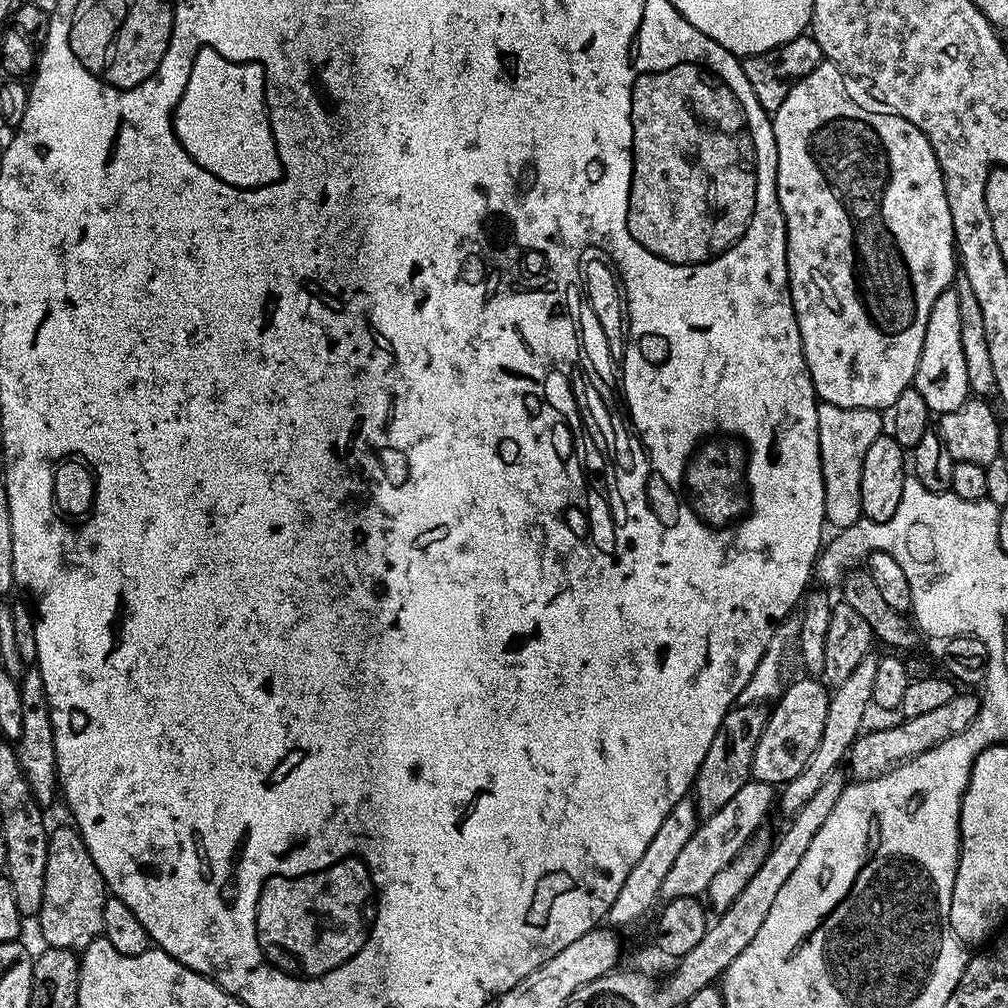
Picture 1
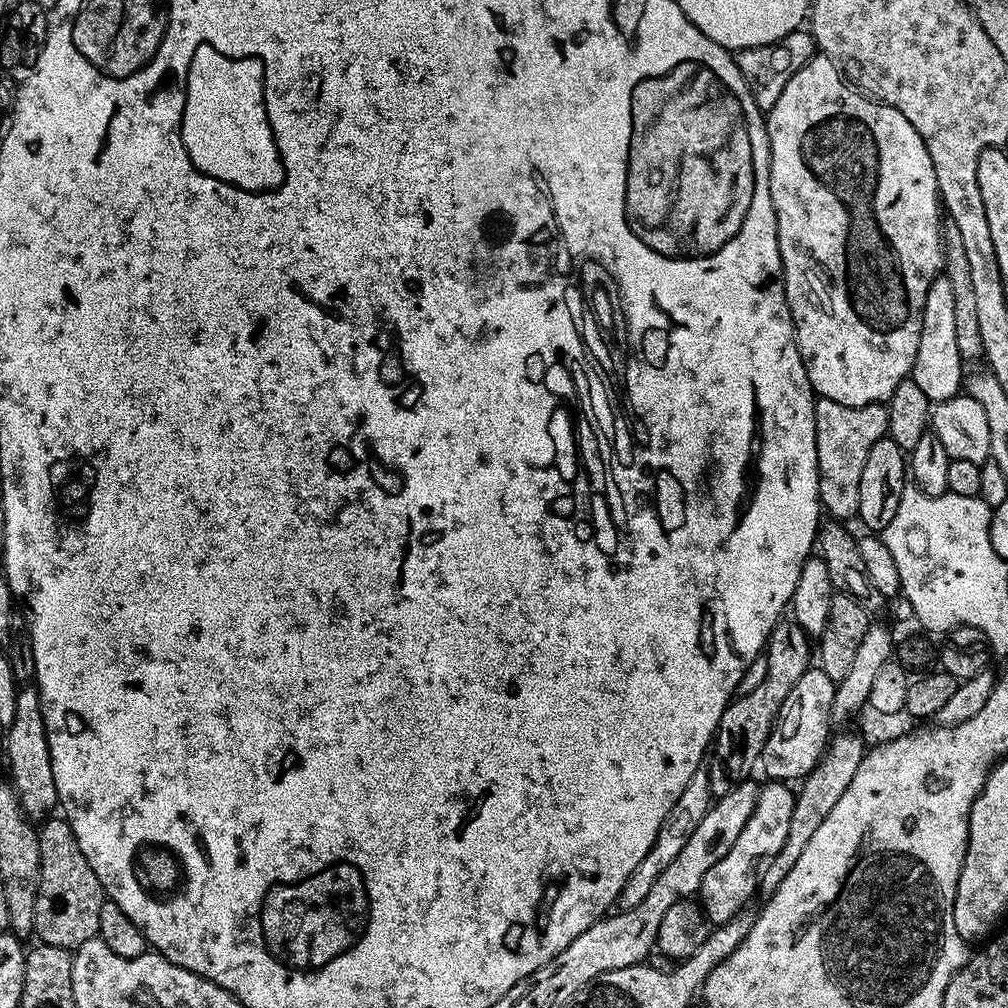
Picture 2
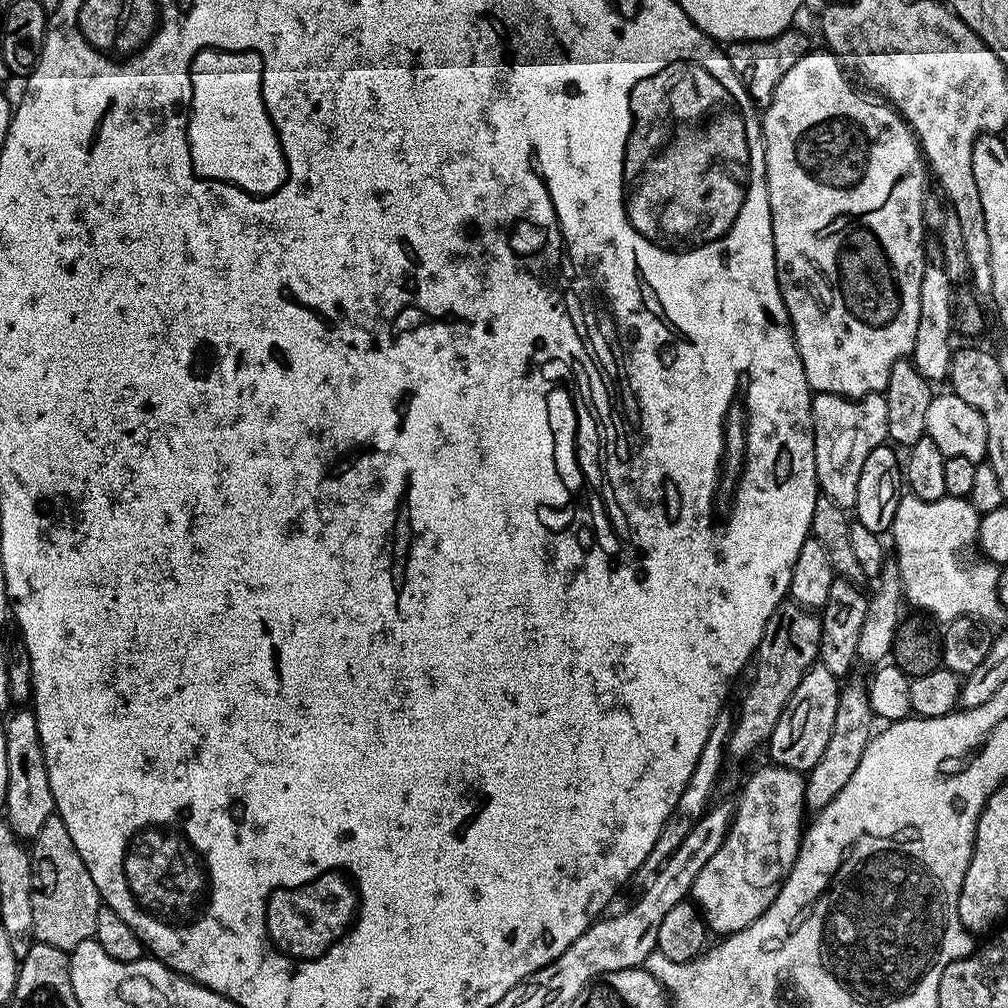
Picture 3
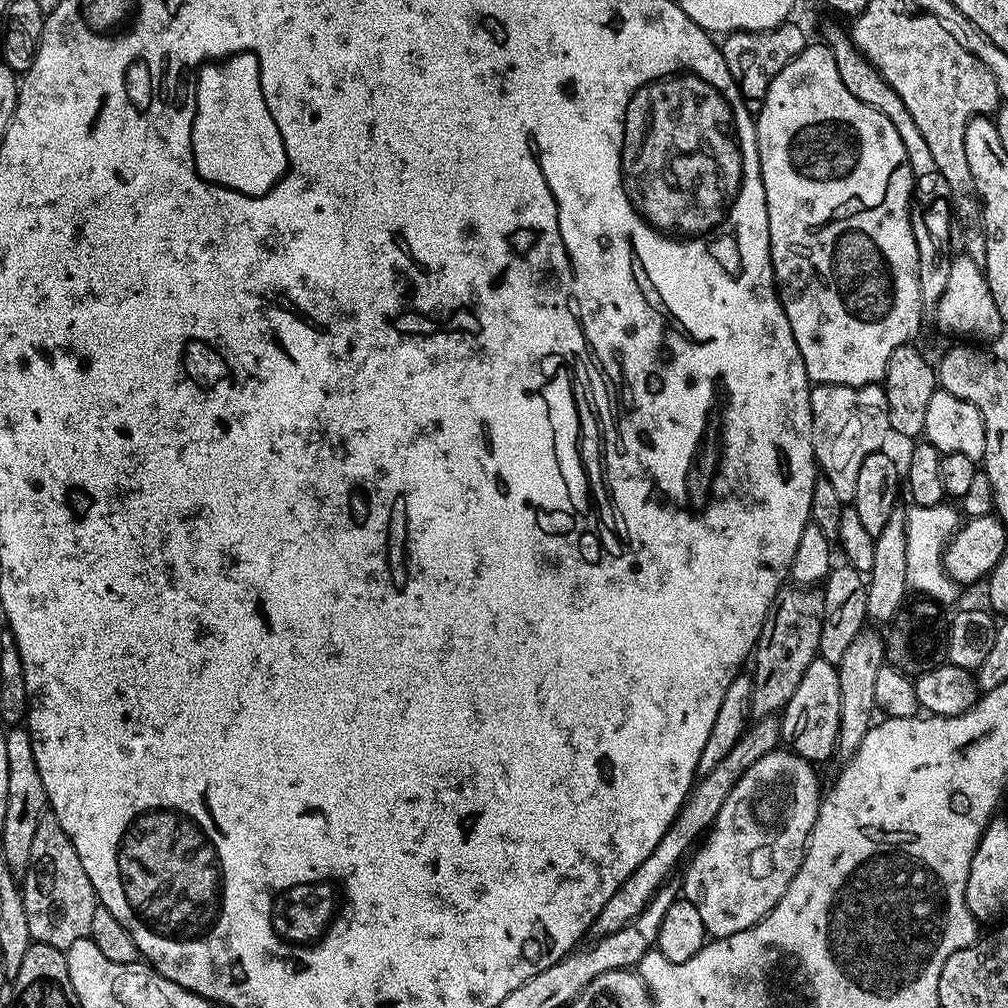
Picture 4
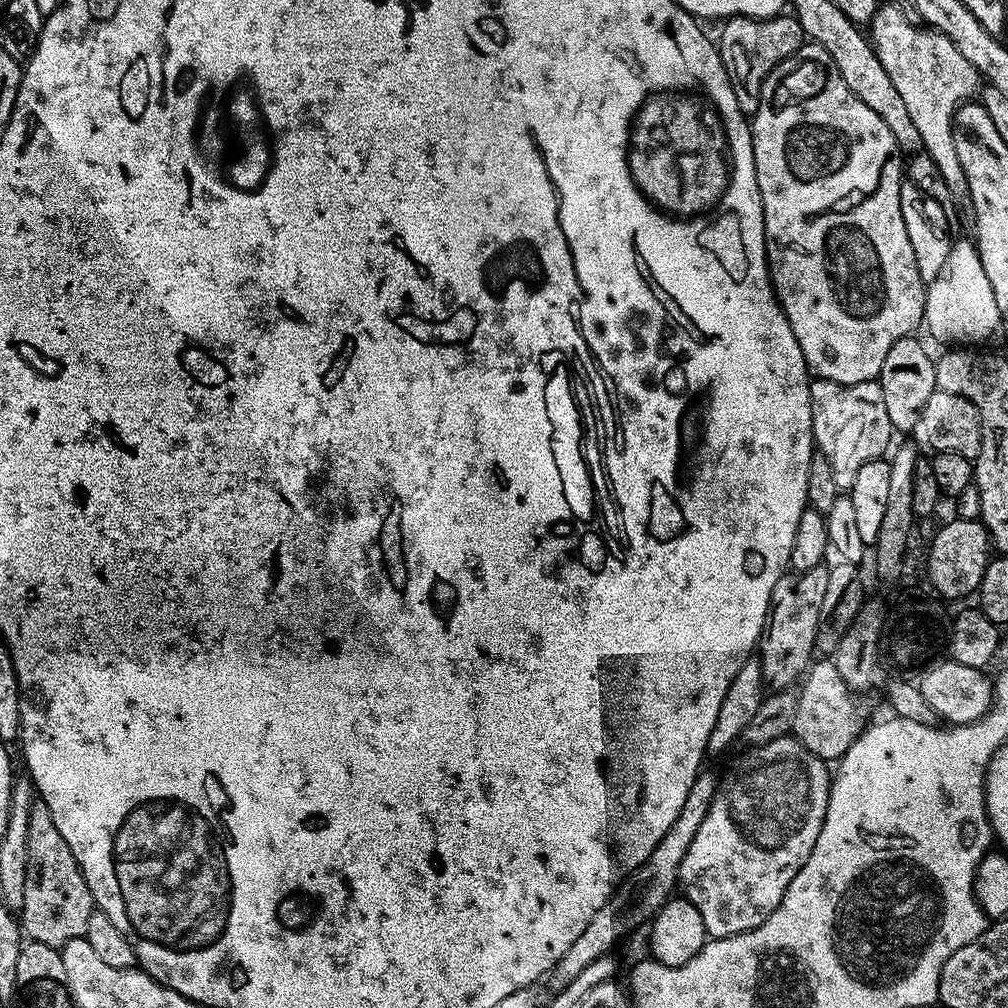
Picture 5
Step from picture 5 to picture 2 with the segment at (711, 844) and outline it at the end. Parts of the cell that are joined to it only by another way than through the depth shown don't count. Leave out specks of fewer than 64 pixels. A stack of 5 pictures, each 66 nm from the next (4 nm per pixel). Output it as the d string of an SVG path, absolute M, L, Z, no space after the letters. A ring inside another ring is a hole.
M784 782L765 783L758 794L754 814L750 814L746 826L742 826L742 834L738 834L738 842L730 846L726 858L714 862L714 866L706 870L706 878L702 878L698 893L698 903L713 925L725 924L749 907L748 899L758 892L758 873L762 865L773 860L782 850L786 834L790 831L790 818L794 815L796 801L796 792L788 788L791 787Z

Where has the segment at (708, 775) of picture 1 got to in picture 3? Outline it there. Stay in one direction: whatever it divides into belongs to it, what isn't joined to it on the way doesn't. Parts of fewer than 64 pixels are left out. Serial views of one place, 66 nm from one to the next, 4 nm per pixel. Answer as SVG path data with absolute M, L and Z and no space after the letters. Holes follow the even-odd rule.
M788 598L779 604L770 614L770 622L766 622L766 630L762 634L762 642L754 657L756 677L740 704L732 726L732 736L728 739L727 755L736 760L748 756L767 745L772 737L778 718L782 718L782 710L790 702L794 690L798 690L798 682L817 663L820 655L820 616L811 608L804 608L795 600Z

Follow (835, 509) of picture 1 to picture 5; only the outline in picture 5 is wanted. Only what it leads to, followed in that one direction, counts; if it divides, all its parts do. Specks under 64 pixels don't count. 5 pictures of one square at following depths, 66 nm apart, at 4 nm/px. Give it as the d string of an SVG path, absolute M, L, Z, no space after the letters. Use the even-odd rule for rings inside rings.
M813 379L808 389L815 447L829 460L838 488L850 490L858 470L862 470L866 462L881 459L889 451L888 443L894 437L890 414L886 414L886 401L882 399L882 386L876 380L839 384Z

